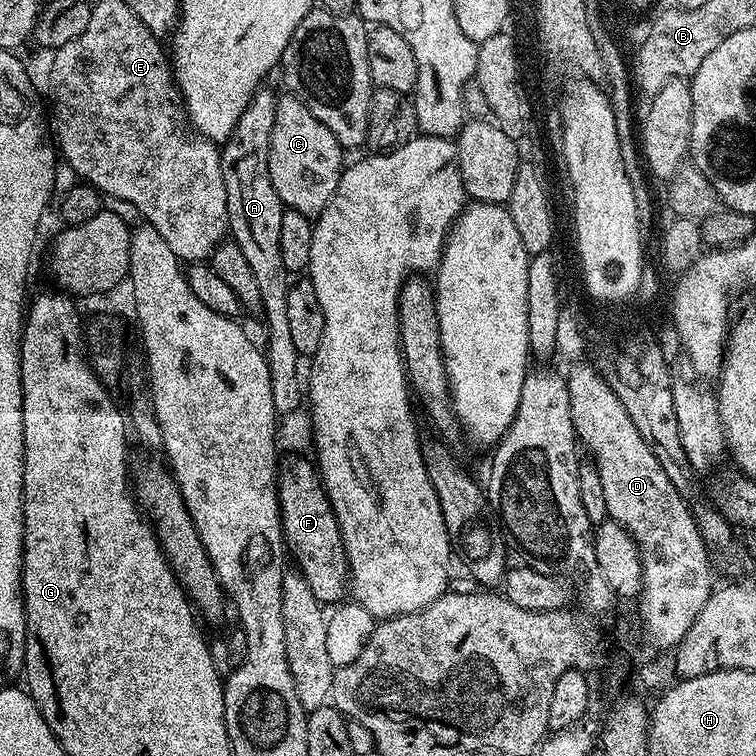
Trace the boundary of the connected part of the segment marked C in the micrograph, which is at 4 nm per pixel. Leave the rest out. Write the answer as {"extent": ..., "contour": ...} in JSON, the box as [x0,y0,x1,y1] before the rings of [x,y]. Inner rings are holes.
{"extent":[270,94,346,218],"contour":[[[284,94],[277,99],[274,110],[274,134],[270,134],[270,182],[274,182],[274,190],[278,198],[284,203],[285,209],[290,212],[297,212],[309,218],[315,218],[326,210],[330,198],[334,198],[334,190],[338,190],[340,173],[346,167],[345,149],[340,147],[338,138],[310,114],[310,110],[298,97],[291,94]]]}

